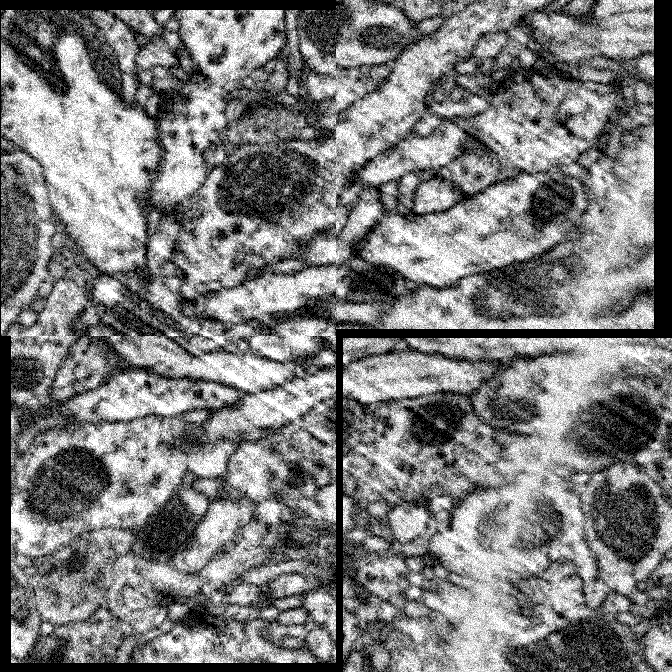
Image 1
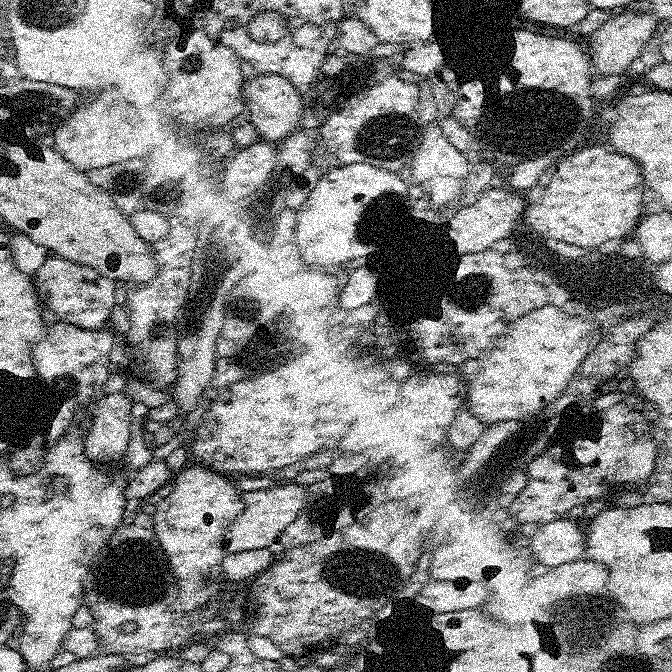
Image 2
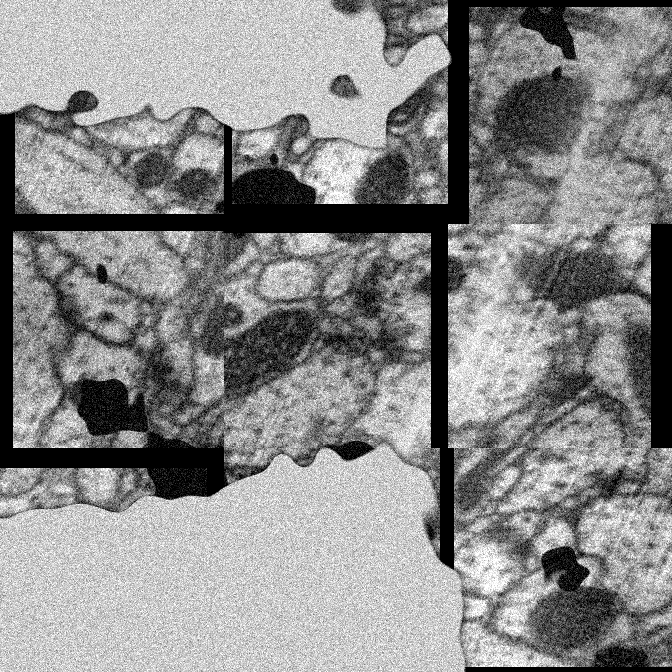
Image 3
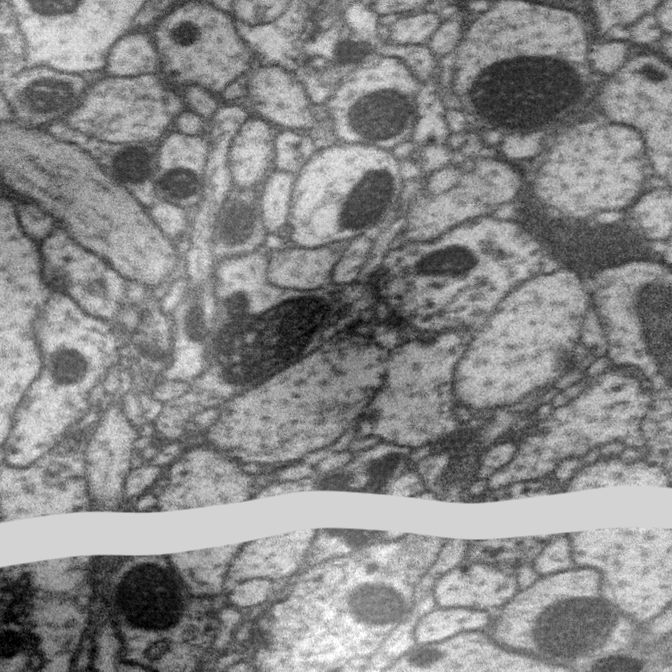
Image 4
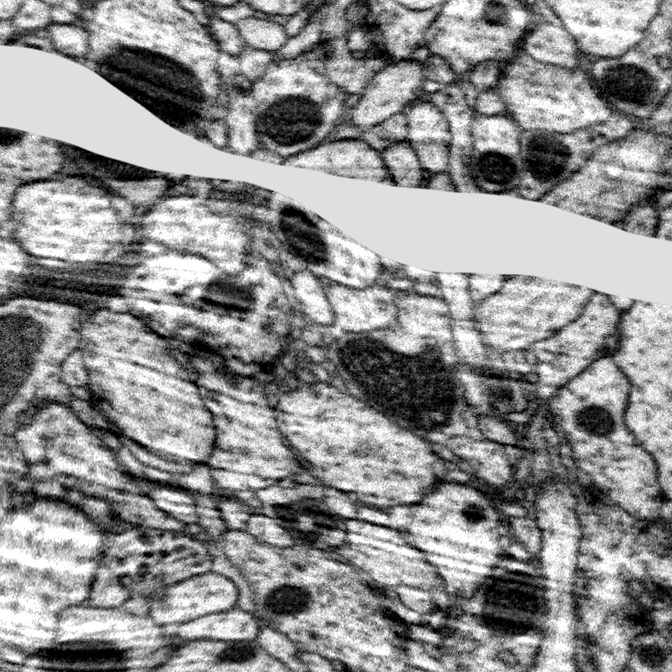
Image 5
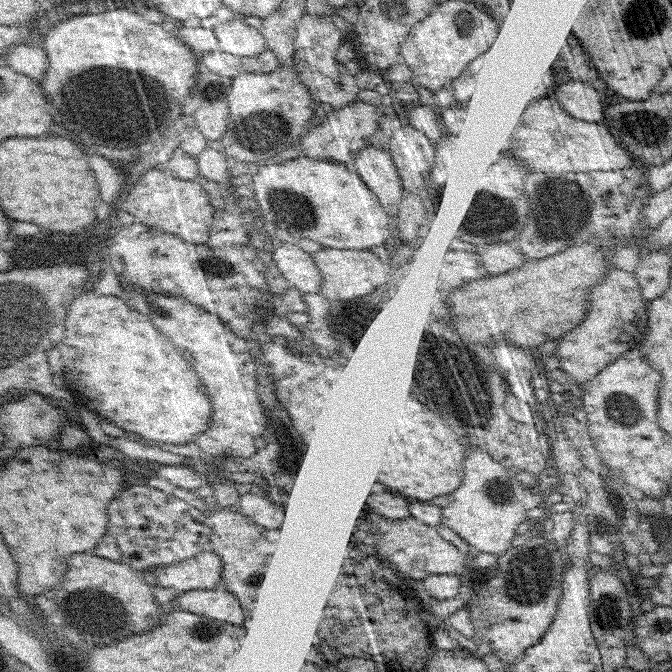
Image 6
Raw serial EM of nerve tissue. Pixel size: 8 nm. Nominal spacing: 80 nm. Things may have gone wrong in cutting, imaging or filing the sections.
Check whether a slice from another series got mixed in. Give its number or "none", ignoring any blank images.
1

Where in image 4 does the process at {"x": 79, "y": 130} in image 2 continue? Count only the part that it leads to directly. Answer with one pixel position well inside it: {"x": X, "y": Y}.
{"x": 121, "y": 110}

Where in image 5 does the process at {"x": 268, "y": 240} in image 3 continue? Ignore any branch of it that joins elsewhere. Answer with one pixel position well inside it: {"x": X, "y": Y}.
{"x": 402, "y": 159}

